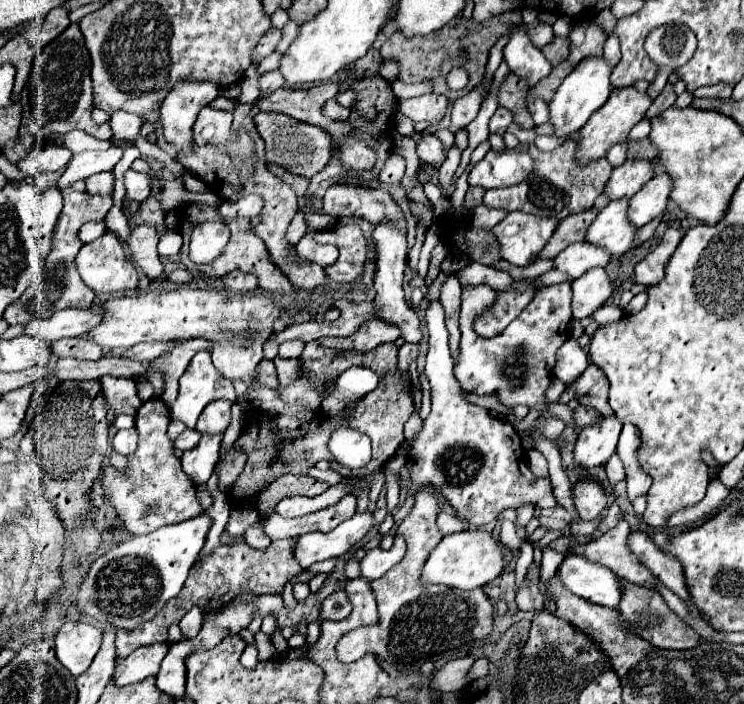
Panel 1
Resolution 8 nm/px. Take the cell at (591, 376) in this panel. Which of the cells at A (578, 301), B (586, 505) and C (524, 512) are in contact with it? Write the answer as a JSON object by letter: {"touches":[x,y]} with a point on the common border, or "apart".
{"A":"apart","B":"apart","C":"apart"}

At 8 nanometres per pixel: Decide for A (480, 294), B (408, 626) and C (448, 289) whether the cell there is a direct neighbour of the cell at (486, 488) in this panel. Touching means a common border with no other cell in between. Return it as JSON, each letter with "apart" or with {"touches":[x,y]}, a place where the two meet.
{"A":{"touches":[457,380]},"B":{"touches":[438,492]},"C":{"touches":[447,330]}}

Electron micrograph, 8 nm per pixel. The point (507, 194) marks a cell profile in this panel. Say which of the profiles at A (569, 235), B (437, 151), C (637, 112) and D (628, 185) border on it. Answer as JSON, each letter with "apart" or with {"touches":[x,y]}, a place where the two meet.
{"A":{"touches":[575,213]},"B":"apart","C":{"touches":[588,161]},"D":{"touches":[607,180]}}

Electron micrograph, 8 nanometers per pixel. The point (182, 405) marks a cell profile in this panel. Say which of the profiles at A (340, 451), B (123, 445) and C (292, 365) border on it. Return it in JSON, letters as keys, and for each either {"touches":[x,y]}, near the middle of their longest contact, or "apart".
{"A":"apart","B":"apart","C":"apart"}

